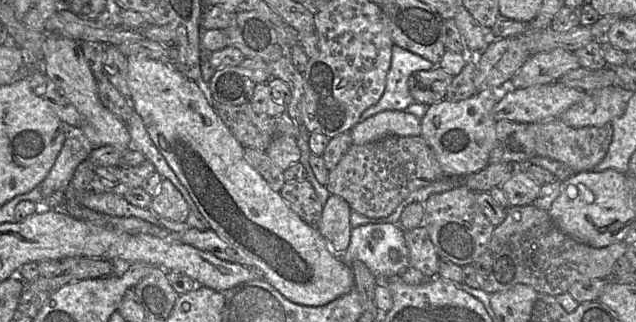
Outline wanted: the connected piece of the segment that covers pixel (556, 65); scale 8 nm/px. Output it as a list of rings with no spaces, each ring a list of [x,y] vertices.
[[[554,49],[532,54],[510,81],[512,89],[524,89],[534,85],[559,82],[569,71],[580,68],[573,52]]]

